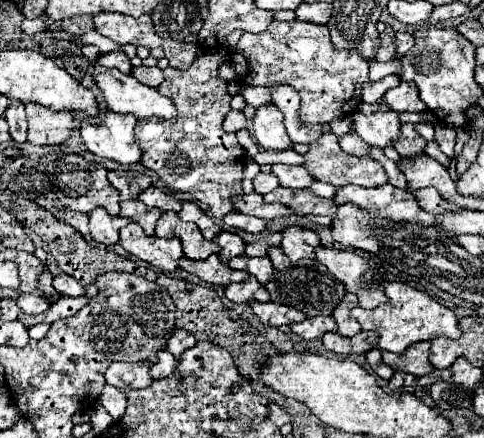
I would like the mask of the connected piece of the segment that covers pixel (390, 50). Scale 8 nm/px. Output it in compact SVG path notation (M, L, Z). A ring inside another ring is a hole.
M378 23L378 35L380 35L380 47L374 55L376 61L390 61L394 57L394 43L392 43L392 35L384 35L384 23Z

